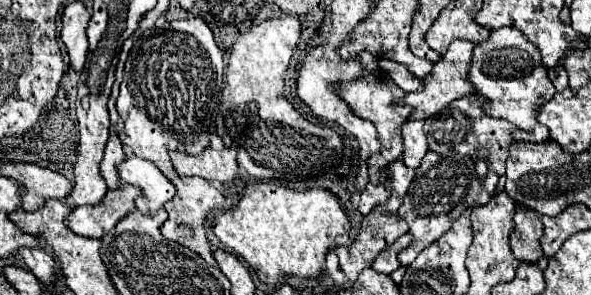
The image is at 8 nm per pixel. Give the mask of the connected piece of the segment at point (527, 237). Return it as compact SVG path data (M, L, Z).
M517 204L513 220L515 220L515 230L513 230L511 246L513 246L515 258L521 262L537 262L543 256L543 250L541 250L543 224L537 212Z

